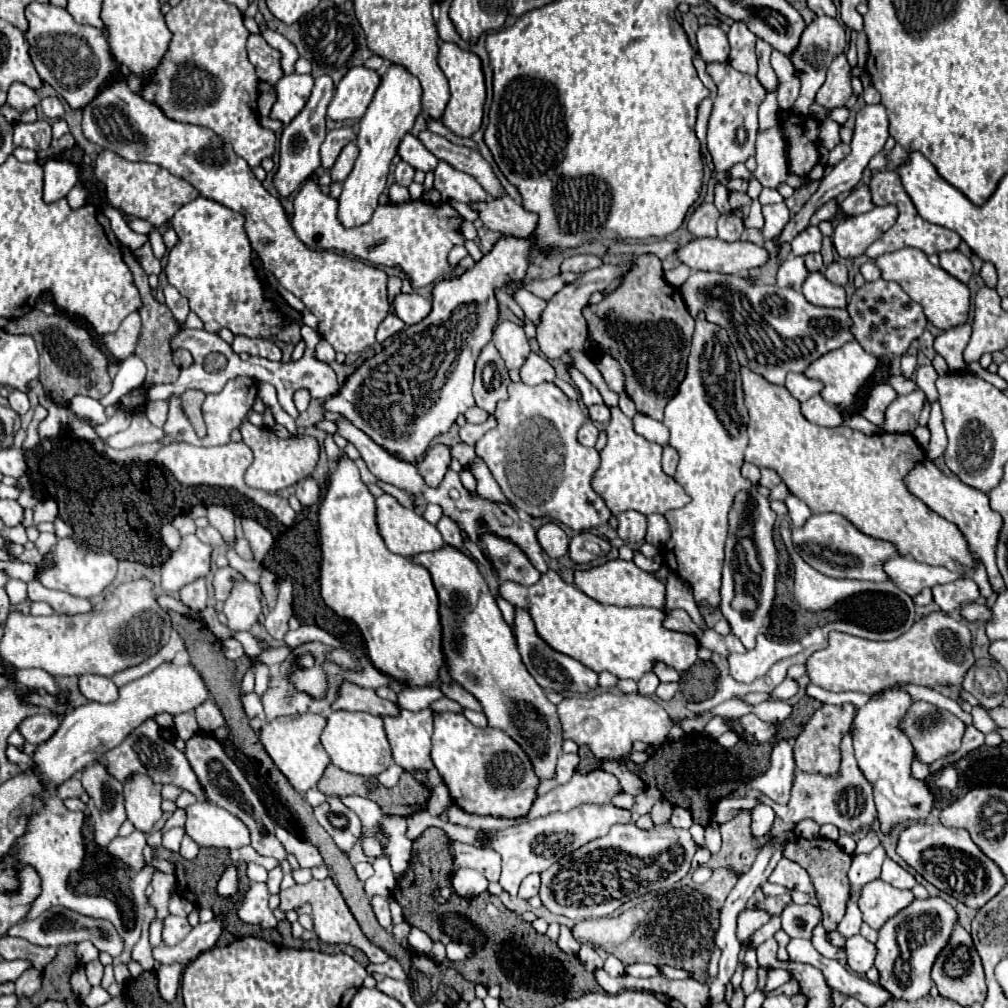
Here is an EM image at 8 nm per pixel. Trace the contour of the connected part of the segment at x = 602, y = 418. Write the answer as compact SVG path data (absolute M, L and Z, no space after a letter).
M591 405L589 407L589 417L591 417L591 421L607 423L611 419L611 411L609 411L607 405Z

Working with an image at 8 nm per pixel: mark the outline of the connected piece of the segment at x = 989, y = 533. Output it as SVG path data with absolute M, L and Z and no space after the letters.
M925 459L925 461L919 461L903 479L905 487L915 495L919 497L931 511L935 511L937 515L941 515L943 519L955 523L959 527L959 531L965 535L971 551L983 561L985 569L987 569L987 577L989 577L989 583L993 587L993 591L999 595L999 591L1005 591L1005 583L1003 583L1003 577L999 575L999 569L995 565L995 545L997 545L997 537L999 537L999 529L1003 525L1003 519L999 513L995 513L991 507L989 507L989 497L987 493L983 491L977 491L965 483L961 483L955 475L945 475L943 471L939 471L935 467L933 461Z

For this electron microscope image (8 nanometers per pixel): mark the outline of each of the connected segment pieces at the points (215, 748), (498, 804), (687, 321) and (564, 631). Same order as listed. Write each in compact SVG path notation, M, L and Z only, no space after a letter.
M195 733L189 741L185 741L185 755L187 755L195 775L199 777L199 781L201 781L205 793L207 793L207 799L211 803L227 809L229 813L239 817L249 827L249 831L251 831L251 845L255 847L255 851L259 851L261 855L269 855L269 857L277 859L279 863L283 863L287 859L287 851L283 849L283 845L275 837L275 821L267 815L267 811L261 805L259 797L251 789L249 781L239 771L239 767L227 757L227 753L221 747L221 743L215 737L205 737L205 735Z
M439 713L435 719L431 759L441 773L453 803L467 813L523 817L535 801L539 779L521 747L501 729L479 729L461 713Z
M653 253L635 255L631 271L627 271L627 275L623 275L621 285L611 295L607 295L601 303L587 305L583 315L589 323L589 331L591 331L593 339L597 341L597 345L601 349L611 349L611 355L621 363L623 373L627 377L625 389L627 389L627 395L635 401L637 411L661 421L667 401L675 395L679 383L685 377L685 365L687 365L695 319L689 315L679 289L673 289L665 281L659 257Z
M555 571L541 575L541 579L531 587L505 581L499 587L499 595L531 615L539 637L551 649L577 659L595 673L609 671L619 679L639 681L643 673L653 669L655 661L663 661L679 673L687 671L697 661L695 637L665 629L661 625L663 611L647 607L601 605L577 587L567 585Z

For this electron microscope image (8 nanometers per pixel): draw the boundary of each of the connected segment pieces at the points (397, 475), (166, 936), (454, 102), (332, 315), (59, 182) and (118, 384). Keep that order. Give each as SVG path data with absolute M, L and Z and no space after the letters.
M335 421L335 425L337 425L337 433L357 447L357 451L361 453L363 461L367 463L369 471L377 479L391 483L399 489L405 489L413 495L421 493L423 477L419 475L417 467L397 459L395 455L389 455L385 449L381 449L377 443L373 443L363 431L359 431L349 421Z
M167 915L163 919L163 945L167 945L167 947L177 945L179 941L183 941L187 937L189 931L191 931L191 927L185 917Z
M443 43L439 49L439 67L445 73L451 89L449 103L443 111L441 123L455 133L457 137L471 137L479 127L483 119L483 103L485 103L485 79L481 71L481 61L475 53L459 49L455 43Z
M121 73L111 77L109 83L99 89L95 99L83 107L81 125L85 137L99 147L115 151L127 161L147 161L165 167L171 175L189 181L203 197L245 215L247 237L253 251L263 261L265 271L275 277L277 285L285 287L305 303L319 319L319 335L327 339L335 351L347 355L375 343L375 331L389 315L391 307L387 299L387 273L365 265L363 261L337 255L335 251L319 251L303 245L291 229L281 201L265 191L247 161L235 155L233 147L219 139L215 131L167 119L155 103L131 91L127 77Z
M51 157L43 163L43 169L45 169L43 199L47 203L65 197L71 191L71 187L79 181L79 169L71 161L61 161Z
M127 357L125 363L121 361L119 365L119 371L113 379L113 389L101 399L103 405L111 405L111 403L117 403L123 395L131 393L133 389L139 389L143 385L143 379L145 379L145 365L141 363L139 357Z

